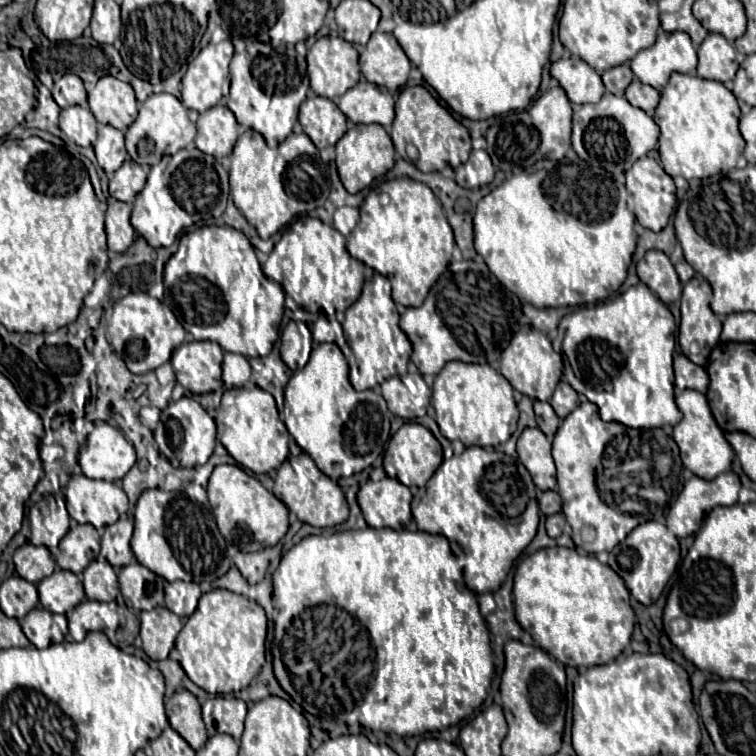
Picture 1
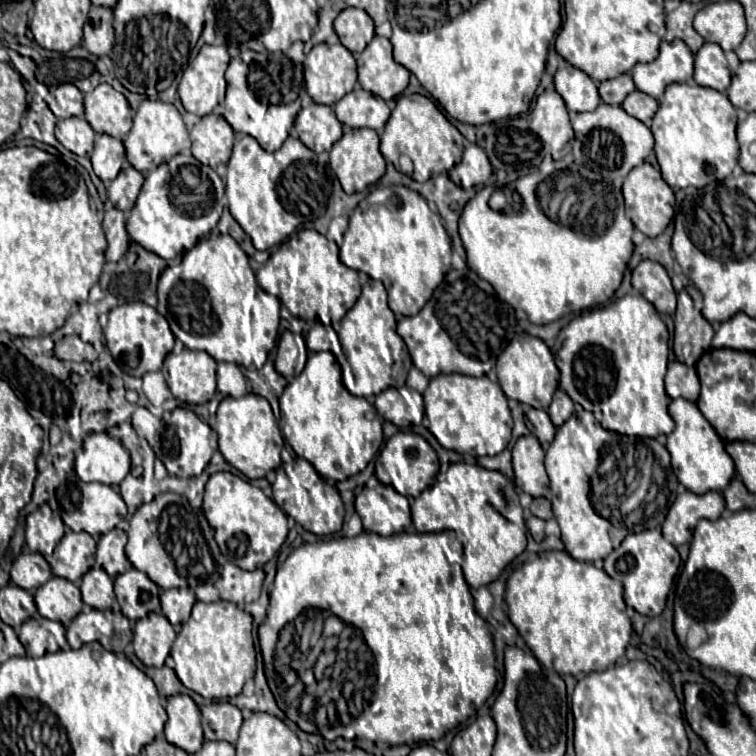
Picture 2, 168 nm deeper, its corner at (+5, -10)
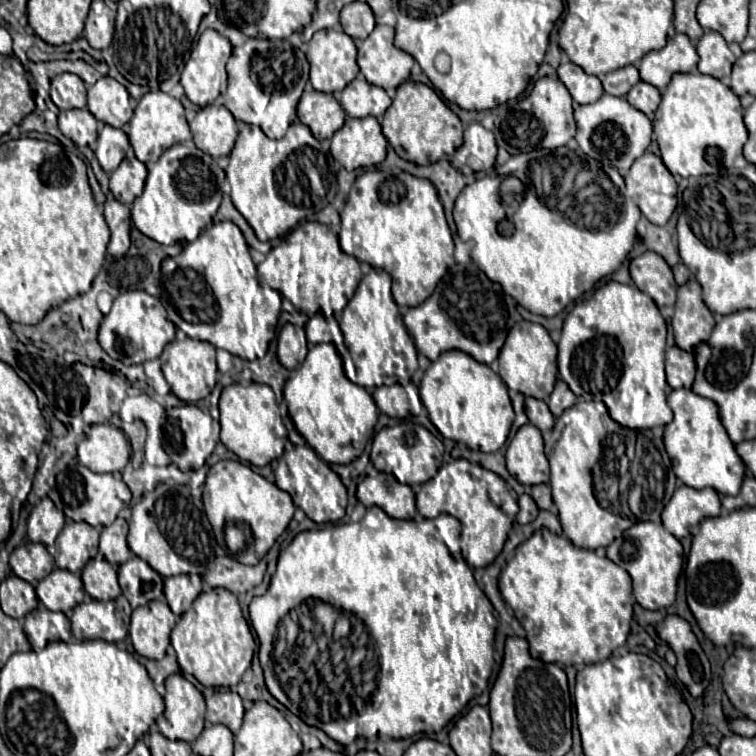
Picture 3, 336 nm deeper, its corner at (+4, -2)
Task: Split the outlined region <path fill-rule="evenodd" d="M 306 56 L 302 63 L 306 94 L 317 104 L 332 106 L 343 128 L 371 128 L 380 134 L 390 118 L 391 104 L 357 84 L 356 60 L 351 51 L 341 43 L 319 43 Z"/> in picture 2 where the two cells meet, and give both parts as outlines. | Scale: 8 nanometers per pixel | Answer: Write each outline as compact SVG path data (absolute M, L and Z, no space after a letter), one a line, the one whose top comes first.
M317 44L302 63L306 94L317 104L332 106L351 92L358 83L356 60L343 44Z
M358 84L332 107L343 128L371 128L378 134L384 130L392 111L391 104Z

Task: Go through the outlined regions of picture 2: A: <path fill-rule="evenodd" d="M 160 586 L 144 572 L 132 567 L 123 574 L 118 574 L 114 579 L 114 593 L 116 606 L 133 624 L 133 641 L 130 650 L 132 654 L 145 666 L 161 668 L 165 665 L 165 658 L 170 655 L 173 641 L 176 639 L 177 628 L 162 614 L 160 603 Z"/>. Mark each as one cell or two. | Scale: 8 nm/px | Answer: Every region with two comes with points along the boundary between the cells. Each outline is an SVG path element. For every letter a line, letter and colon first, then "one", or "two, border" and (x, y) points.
A: two, border (161, 613), (148, 613), (133, 624)

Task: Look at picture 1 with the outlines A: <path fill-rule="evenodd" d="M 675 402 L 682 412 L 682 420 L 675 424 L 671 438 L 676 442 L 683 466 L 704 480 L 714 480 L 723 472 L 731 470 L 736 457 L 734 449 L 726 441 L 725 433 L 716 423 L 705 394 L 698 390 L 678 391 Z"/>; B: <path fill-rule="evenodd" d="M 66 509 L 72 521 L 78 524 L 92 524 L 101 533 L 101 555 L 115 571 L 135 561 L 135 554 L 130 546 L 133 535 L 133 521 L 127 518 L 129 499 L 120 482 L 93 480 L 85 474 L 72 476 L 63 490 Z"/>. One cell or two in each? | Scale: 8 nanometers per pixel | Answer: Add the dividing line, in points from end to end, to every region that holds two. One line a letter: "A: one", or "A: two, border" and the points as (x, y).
A: one
B: two, border (125, 516), (122, 515), (111, 523), (103, 533)

